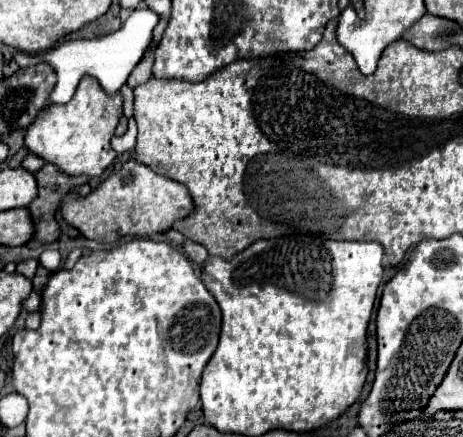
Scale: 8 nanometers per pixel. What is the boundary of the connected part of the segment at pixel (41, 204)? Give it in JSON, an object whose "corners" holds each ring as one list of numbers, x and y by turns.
{"corners":[[44,164,44,168,38,170,34,176,38,182,38,196,28,206,32,224,34,224,34,236,26,244,28,248,48,246,50,242,58,240,60,226,56,224,56,208,60,206,62,198,72,188,84,184,84,178,80,180,80,178,72,178,60,170,56,172,54,164]]}

